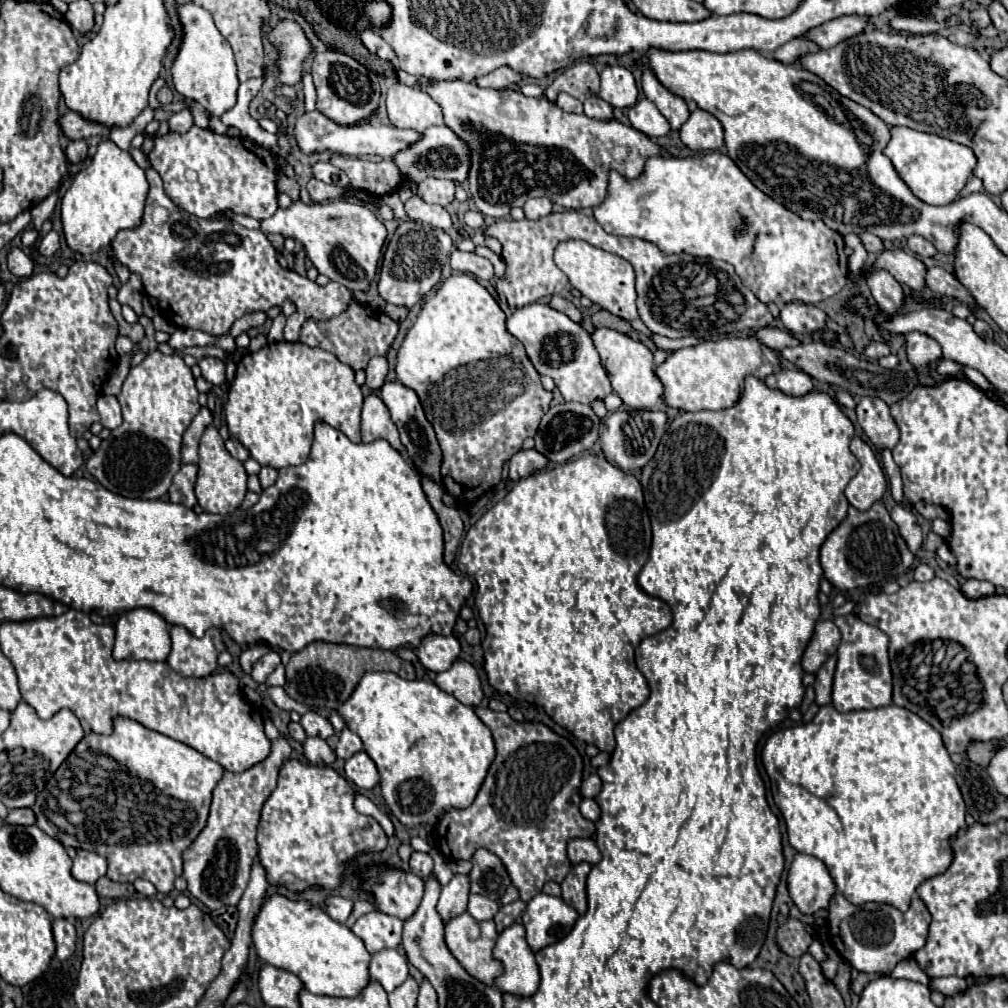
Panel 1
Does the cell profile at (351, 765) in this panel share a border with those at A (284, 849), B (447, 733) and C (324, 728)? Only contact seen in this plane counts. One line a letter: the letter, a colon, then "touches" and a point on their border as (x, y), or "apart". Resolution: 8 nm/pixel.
A: touches (351, 782)
B: touches (374, 764)
C: apart

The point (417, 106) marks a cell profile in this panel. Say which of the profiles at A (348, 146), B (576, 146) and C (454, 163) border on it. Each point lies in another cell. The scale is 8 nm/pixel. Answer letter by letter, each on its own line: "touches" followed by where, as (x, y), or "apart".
A: touches (406, 128)
B: touches (436, 102)
C: touches (431, 127)

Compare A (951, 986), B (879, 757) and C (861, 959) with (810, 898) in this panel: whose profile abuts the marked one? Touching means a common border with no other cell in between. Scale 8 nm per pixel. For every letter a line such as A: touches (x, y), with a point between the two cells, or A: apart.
A: apart
B: touches (822, 864)
C: touches (830, 899)

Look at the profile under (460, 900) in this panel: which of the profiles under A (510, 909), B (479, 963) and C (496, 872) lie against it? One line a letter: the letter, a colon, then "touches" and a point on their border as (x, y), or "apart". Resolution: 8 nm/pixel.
A: apart
B: touches (456, 915)
C: touches (469, 883)

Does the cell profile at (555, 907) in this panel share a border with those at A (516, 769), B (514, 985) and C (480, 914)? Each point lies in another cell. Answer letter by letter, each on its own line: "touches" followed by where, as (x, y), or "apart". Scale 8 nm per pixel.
A: touches (533, 896)
B: touches (525, 936)
C: apart

